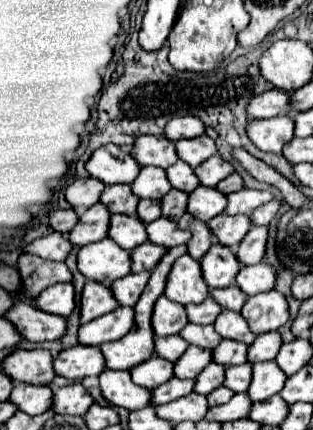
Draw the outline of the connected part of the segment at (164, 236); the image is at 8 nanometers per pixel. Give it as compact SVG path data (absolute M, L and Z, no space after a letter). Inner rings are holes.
M159 217L147 225L147 241L161 245L165 249L171 249L175 245L185 245L189 241L189 237L191 237L191 233L181 231L177 227L177 223L173 223L165 217Z

